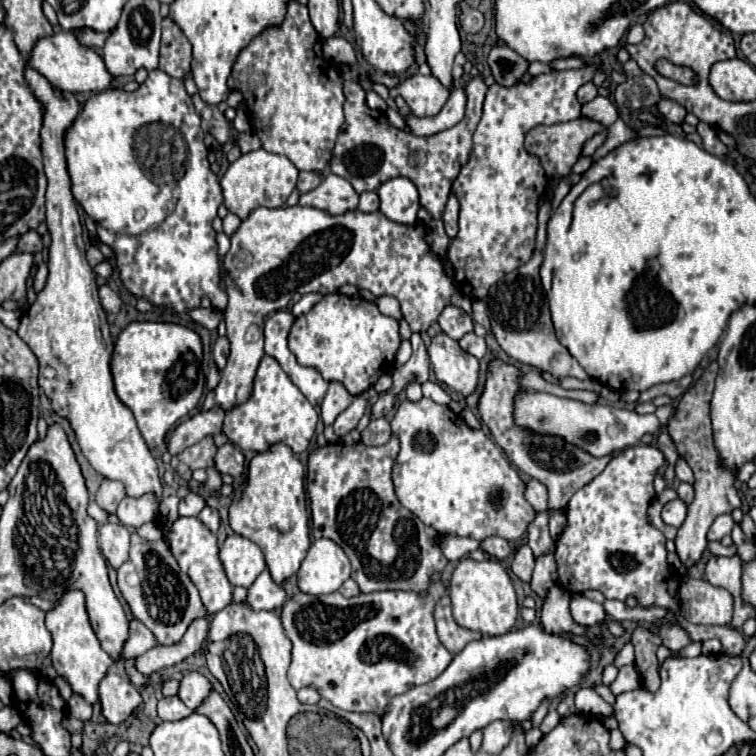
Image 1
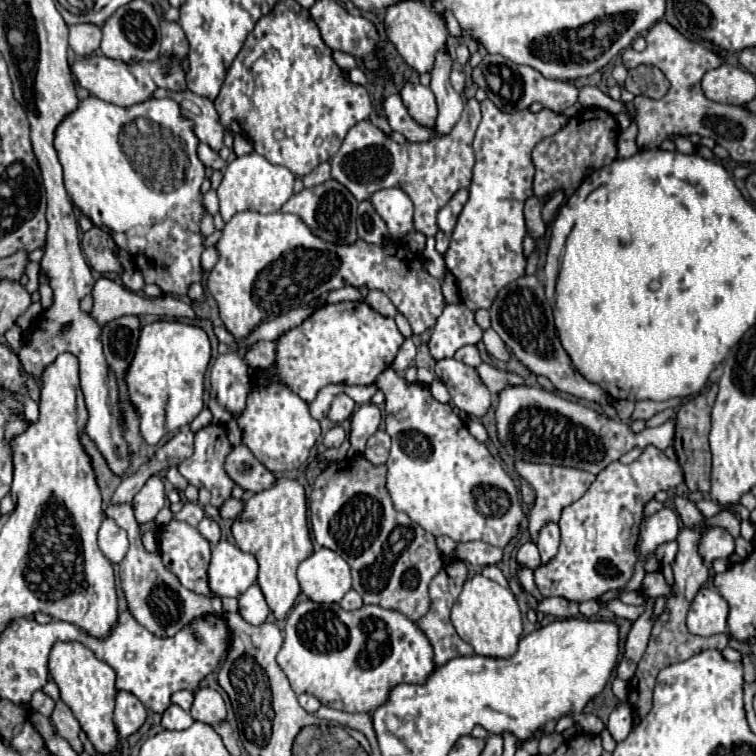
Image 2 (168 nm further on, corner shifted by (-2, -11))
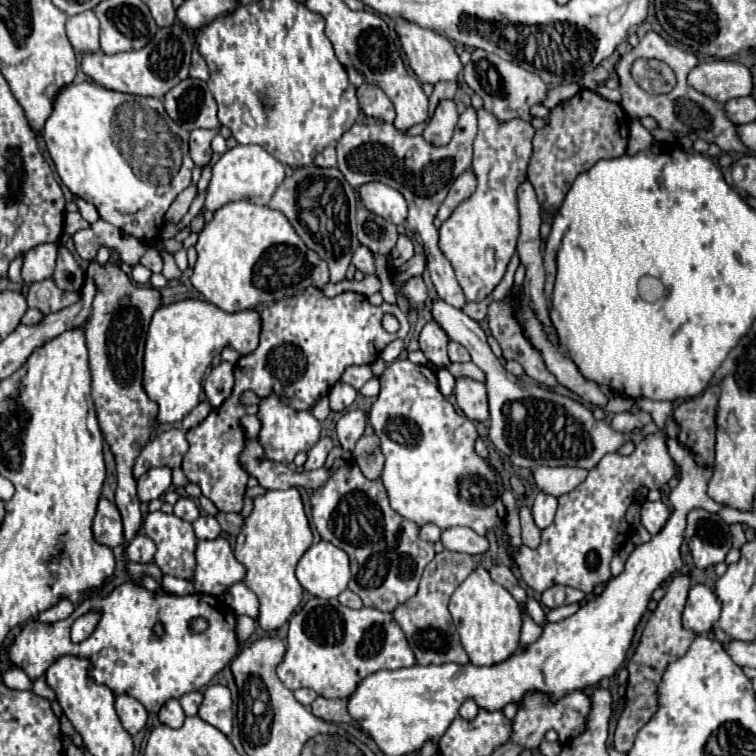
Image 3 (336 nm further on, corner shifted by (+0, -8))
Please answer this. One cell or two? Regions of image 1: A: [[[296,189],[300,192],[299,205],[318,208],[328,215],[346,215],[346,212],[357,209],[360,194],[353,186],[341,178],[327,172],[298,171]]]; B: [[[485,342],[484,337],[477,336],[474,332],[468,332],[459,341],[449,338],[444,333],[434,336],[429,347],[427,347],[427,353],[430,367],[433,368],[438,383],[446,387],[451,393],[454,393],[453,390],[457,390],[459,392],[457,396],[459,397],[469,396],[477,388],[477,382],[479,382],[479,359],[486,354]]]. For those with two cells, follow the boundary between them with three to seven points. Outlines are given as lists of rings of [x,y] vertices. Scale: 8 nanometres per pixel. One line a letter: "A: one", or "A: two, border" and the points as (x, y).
A: two, border (325, 173), (322, 180), (315, 187), (300, 194)
B: two, border (458, 341), (457, 343), (465, 351), (478, 359)

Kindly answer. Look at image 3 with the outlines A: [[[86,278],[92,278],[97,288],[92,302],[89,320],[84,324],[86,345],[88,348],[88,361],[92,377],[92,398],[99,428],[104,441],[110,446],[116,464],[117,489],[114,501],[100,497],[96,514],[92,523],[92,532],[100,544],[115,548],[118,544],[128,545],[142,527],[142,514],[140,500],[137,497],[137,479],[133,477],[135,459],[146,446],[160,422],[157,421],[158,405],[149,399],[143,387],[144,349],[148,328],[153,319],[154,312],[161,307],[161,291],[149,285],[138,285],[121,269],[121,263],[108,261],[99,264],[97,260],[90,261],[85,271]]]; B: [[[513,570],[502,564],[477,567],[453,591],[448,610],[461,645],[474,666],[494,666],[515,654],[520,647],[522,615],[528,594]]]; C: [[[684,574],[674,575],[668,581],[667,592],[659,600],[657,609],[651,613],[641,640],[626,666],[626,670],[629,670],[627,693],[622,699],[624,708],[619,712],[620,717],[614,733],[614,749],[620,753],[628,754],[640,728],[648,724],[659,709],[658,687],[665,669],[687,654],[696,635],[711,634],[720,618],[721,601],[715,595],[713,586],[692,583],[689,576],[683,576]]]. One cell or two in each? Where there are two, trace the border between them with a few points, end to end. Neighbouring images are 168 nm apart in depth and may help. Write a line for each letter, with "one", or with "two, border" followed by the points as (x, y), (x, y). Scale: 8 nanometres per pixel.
A: two, border (114, 501), (120, 513), (124, 541)
B: two, border (488, 568), (487, 571), (490, 576), (502, 585), (523, 608)
C: two, border (691, 582), (681, 612), (681, 624), (696, 634)

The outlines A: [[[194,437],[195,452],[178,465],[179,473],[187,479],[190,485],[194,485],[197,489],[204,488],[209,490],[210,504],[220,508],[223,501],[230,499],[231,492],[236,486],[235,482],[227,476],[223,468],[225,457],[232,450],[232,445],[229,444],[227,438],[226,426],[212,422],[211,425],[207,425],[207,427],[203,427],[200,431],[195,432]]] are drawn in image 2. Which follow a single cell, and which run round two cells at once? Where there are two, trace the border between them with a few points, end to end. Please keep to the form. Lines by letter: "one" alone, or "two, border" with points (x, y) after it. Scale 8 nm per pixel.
A: one

